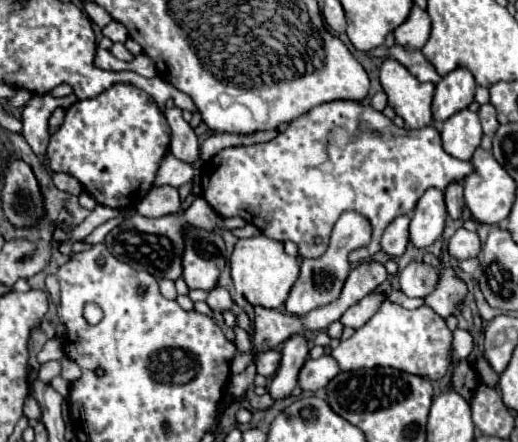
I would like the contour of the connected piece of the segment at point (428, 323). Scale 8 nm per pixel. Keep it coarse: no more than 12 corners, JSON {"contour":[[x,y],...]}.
{"contour":[[391,301],[333,349],[341,371],[395,367],[435,381],[453,333]]}

